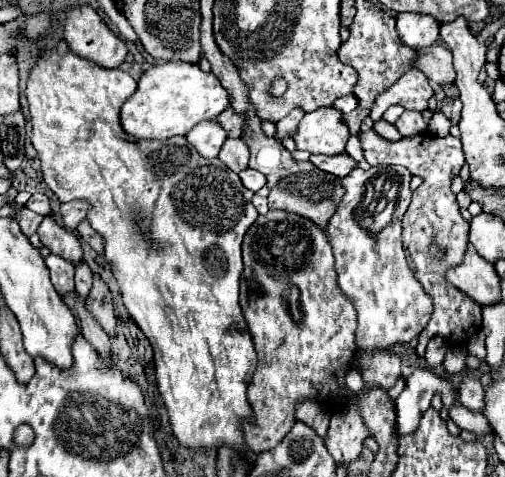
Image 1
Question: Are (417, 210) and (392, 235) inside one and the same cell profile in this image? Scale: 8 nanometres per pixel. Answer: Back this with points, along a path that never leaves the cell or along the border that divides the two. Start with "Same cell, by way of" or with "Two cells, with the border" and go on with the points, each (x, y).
Two cells, with the border (412, 191), (408, 210), (404, 213), (404, 218), (402, 219), (402, 243), (407, 255), (408, 265), (420, 283)

